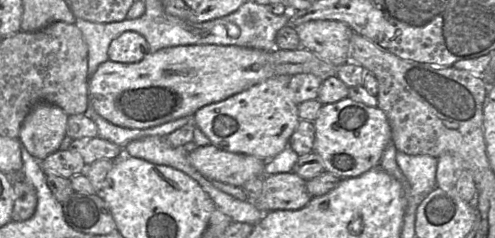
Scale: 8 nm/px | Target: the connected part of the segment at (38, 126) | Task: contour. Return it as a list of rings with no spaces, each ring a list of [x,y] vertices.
[[[37,103],[20,128],[19,140],[34,158],[43,161],[59,150],[66,136],[68,118],[69,115],[55,104]]]

